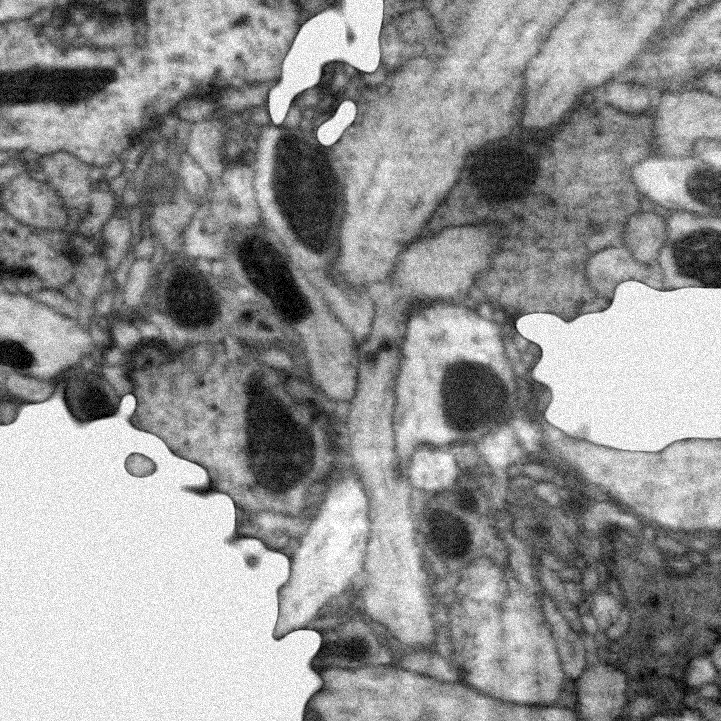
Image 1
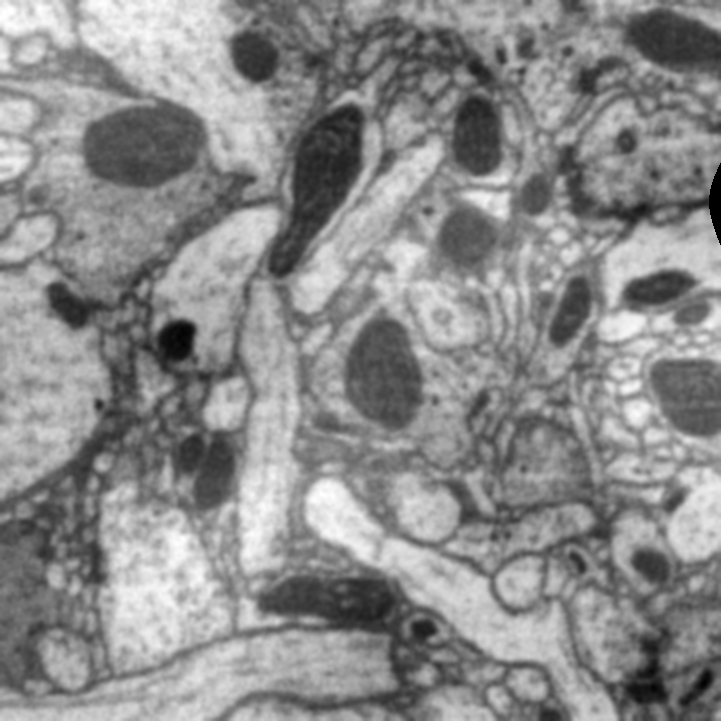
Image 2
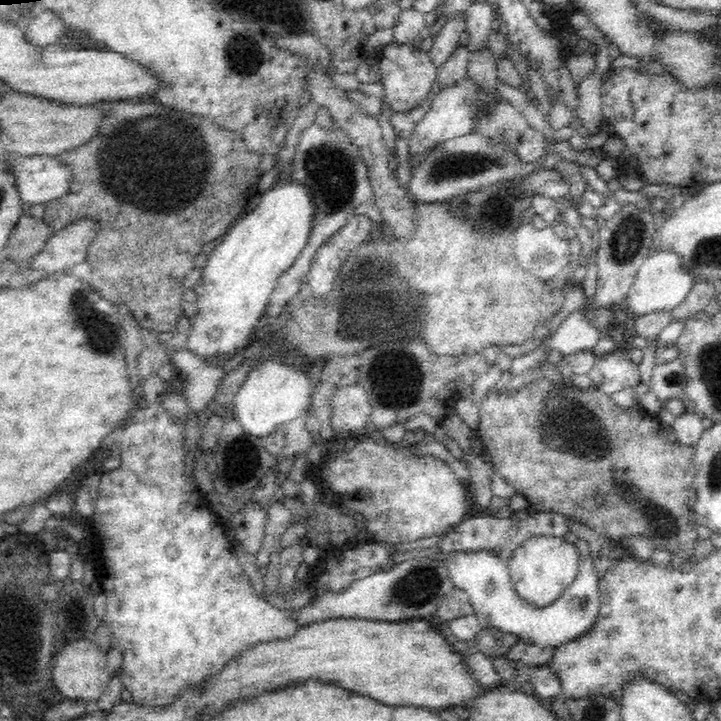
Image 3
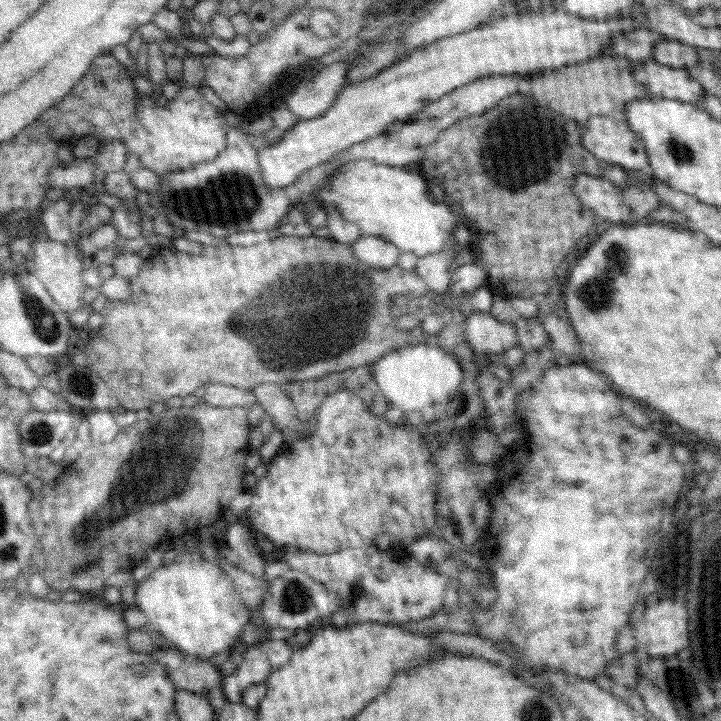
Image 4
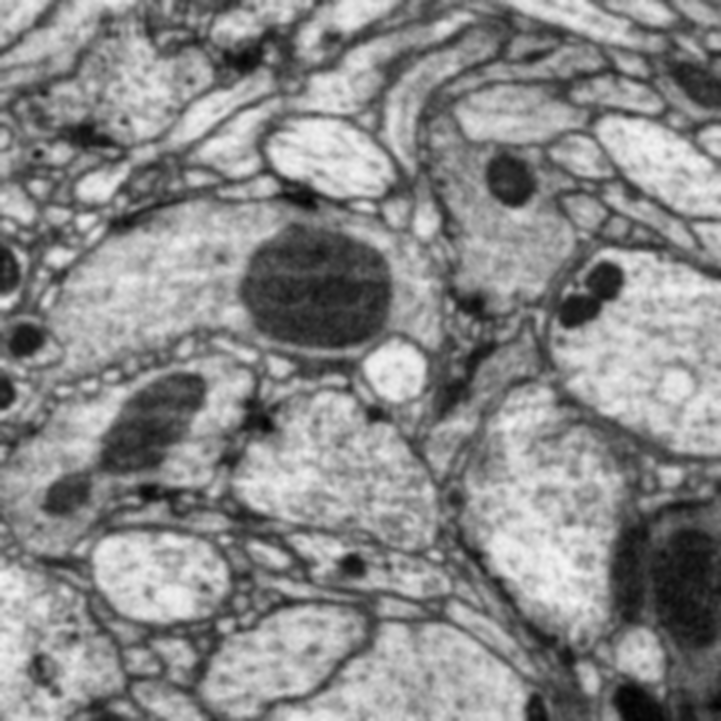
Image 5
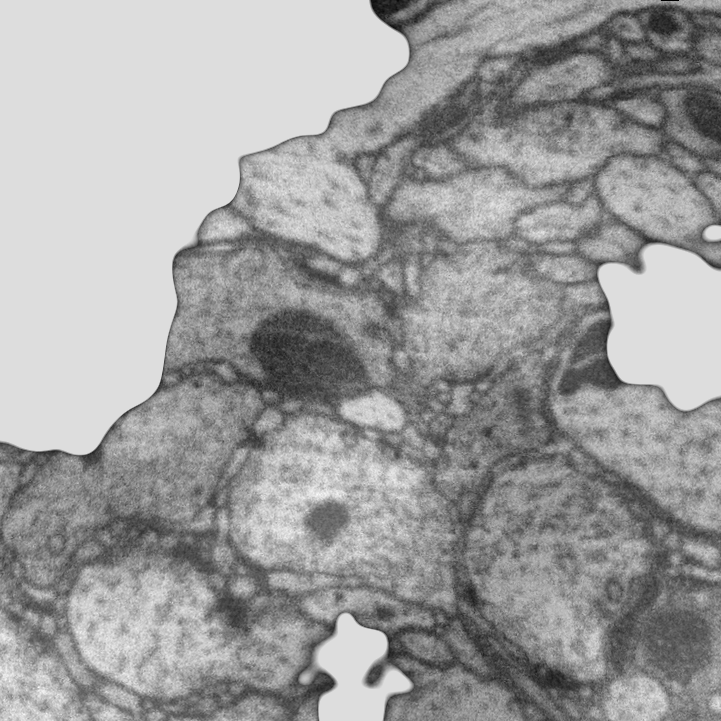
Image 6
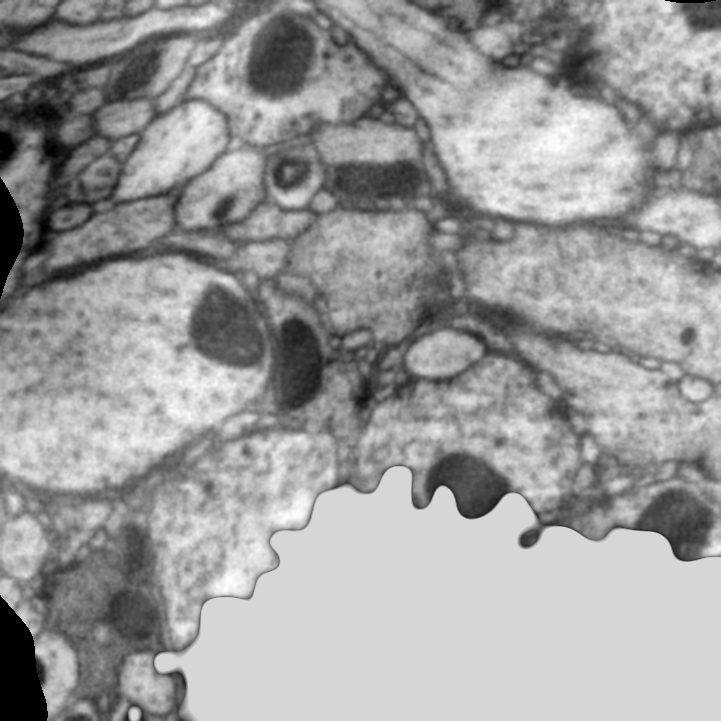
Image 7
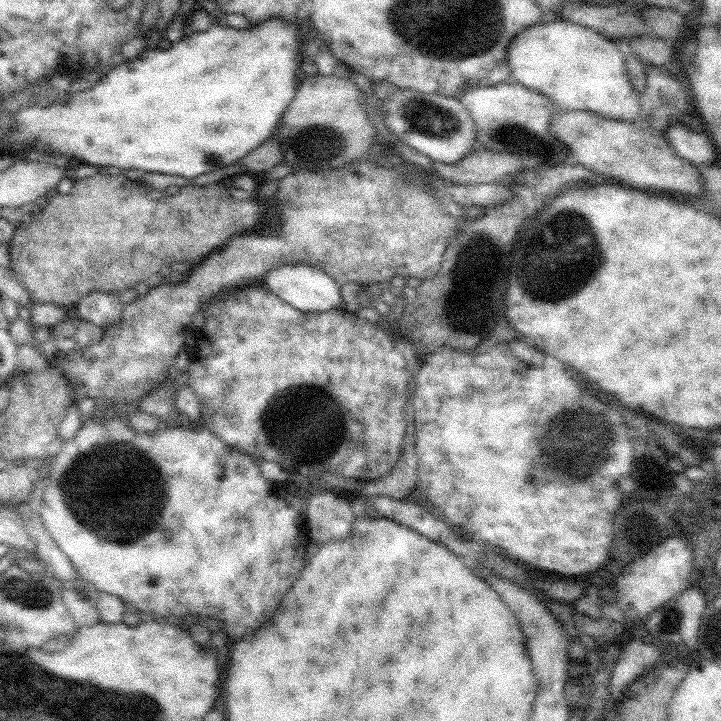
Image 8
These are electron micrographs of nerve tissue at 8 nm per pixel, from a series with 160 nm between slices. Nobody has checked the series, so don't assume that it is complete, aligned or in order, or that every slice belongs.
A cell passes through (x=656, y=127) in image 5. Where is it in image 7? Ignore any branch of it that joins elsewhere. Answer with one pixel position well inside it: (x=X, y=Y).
(x=171, y=147)

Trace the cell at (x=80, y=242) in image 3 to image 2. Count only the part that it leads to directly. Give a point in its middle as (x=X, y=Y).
(x=29, y=235)

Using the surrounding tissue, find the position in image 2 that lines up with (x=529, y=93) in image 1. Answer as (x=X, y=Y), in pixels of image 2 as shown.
(x=108, y=68)

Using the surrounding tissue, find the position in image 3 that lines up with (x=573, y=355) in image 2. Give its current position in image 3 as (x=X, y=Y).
(x=592, y=339)

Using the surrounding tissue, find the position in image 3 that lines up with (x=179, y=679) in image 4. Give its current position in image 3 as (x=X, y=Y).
(x=562, y=645)

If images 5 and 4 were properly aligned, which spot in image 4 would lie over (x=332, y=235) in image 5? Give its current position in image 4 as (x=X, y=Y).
(x=321, y=269)

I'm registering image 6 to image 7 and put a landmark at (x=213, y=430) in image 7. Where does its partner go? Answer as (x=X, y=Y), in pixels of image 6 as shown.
(x=600, y=462)

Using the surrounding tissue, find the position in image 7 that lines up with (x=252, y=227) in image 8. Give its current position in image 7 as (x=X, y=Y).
(x=495, y=278)

